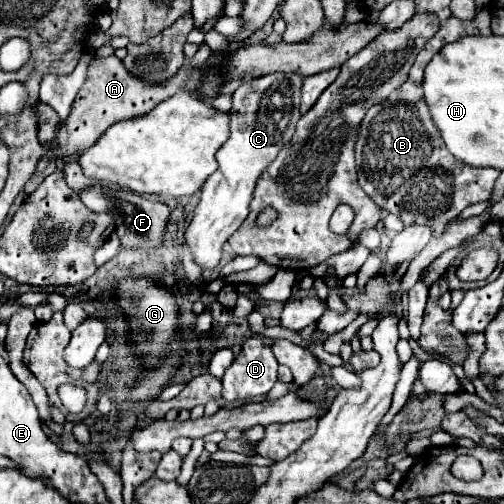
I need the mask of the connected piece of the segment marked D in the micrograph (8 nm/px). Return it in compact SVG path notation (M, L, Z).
M252 335L244 341L238 357L222 377L222 397L226 401L258 399L278 381L276 371L278 361L270 345L266 345L258 335Z

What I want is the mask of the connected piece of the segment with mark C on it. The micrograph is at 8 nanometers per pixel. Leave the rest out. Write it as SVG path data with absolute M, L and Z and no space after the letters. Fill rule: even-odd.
M270 73L246 81L232 93L230 109L230 137L218 149L218 169L206 179L200 203L186 229L188 245L196 263L202 269L218 265L222 245L248 217L252 193L262 171L274 161L284 145L294 137L296 123L300 119L300 87L304 79L296 73Z

